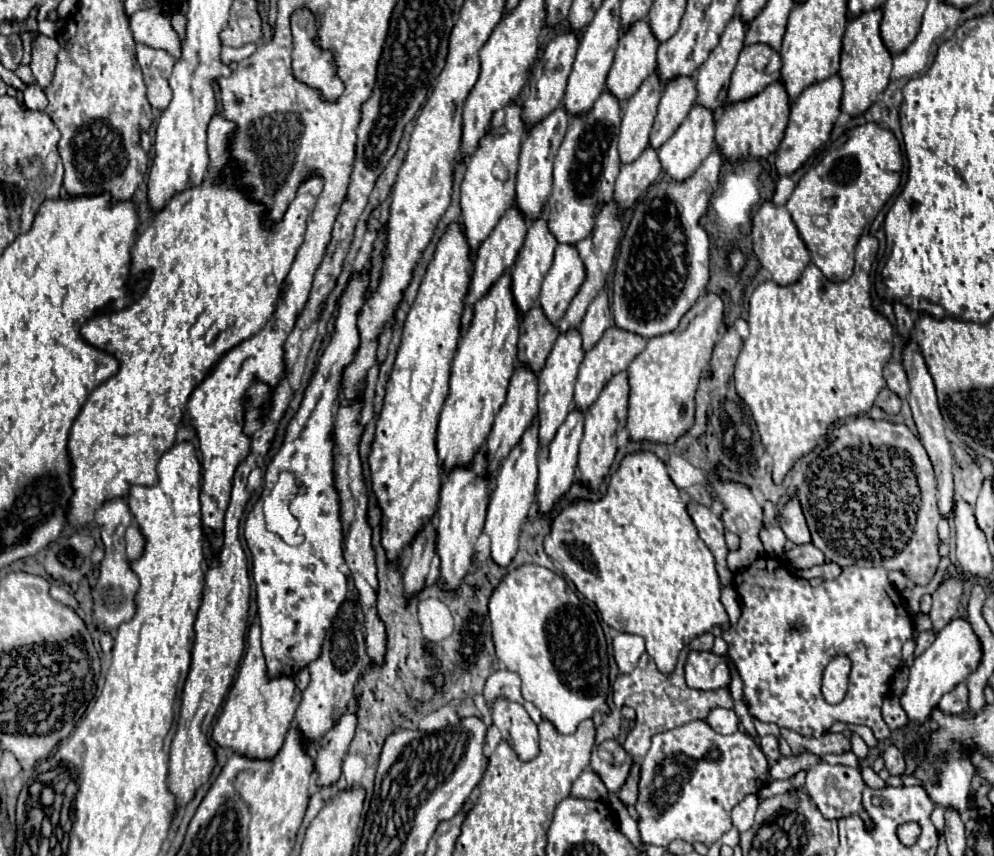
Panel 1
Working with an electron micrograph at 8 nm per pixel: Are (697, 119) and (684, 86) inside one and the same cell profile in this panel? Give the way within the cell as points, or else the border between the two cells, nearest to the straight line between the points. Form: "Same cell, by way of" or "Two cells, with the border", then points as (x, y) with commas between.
Two cells, with the border (658, 151), (661, 145), (664, 145), (673, 136), (673, 133), (676, 133), (682, 122), (685, 122), (689, 109), (692, 109), (692, 106), (695, 104)

